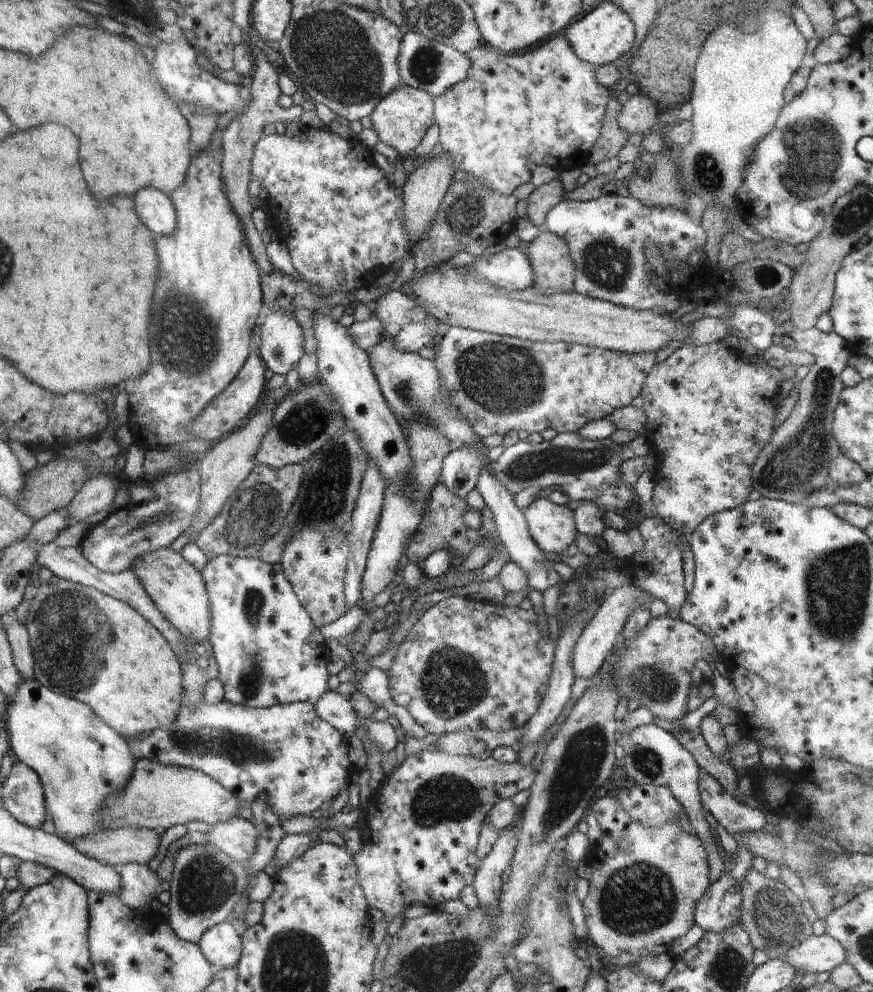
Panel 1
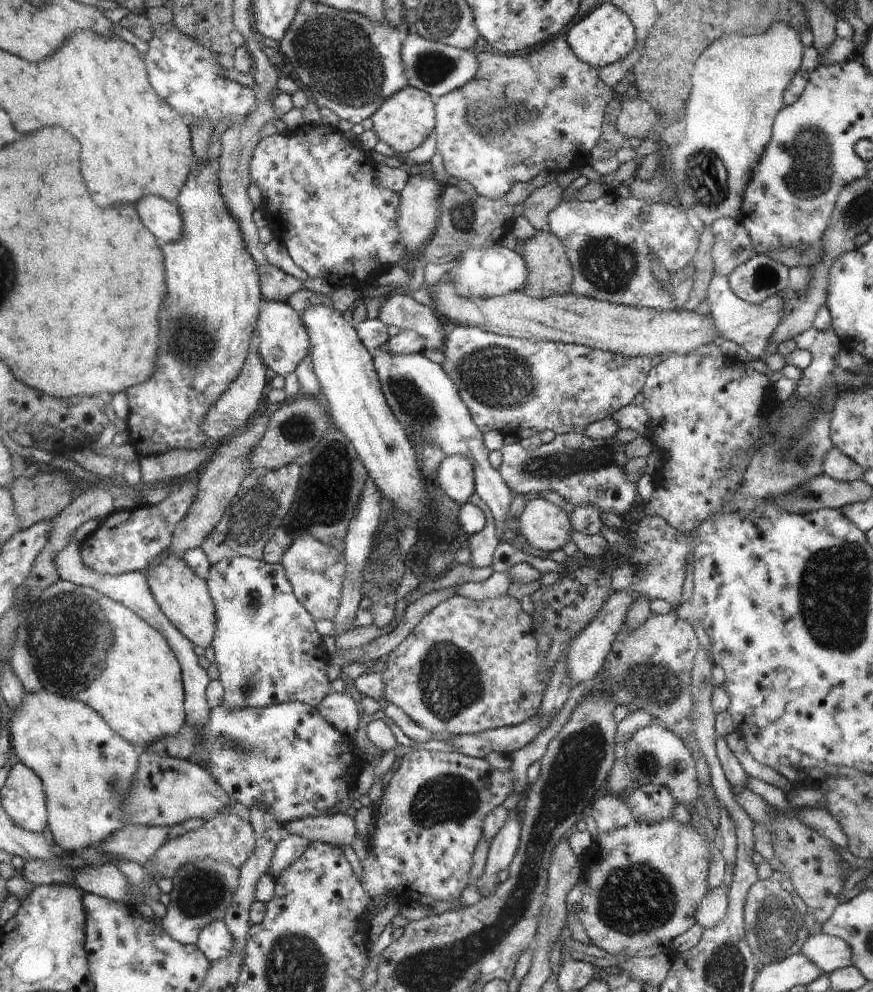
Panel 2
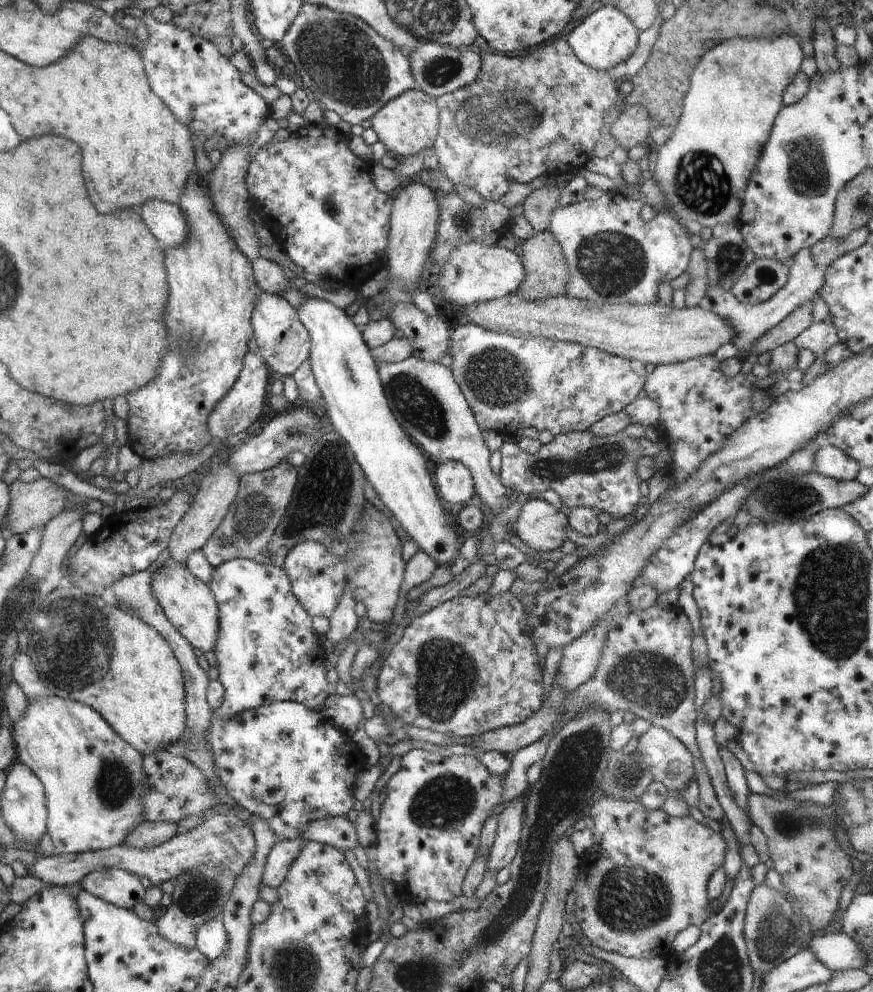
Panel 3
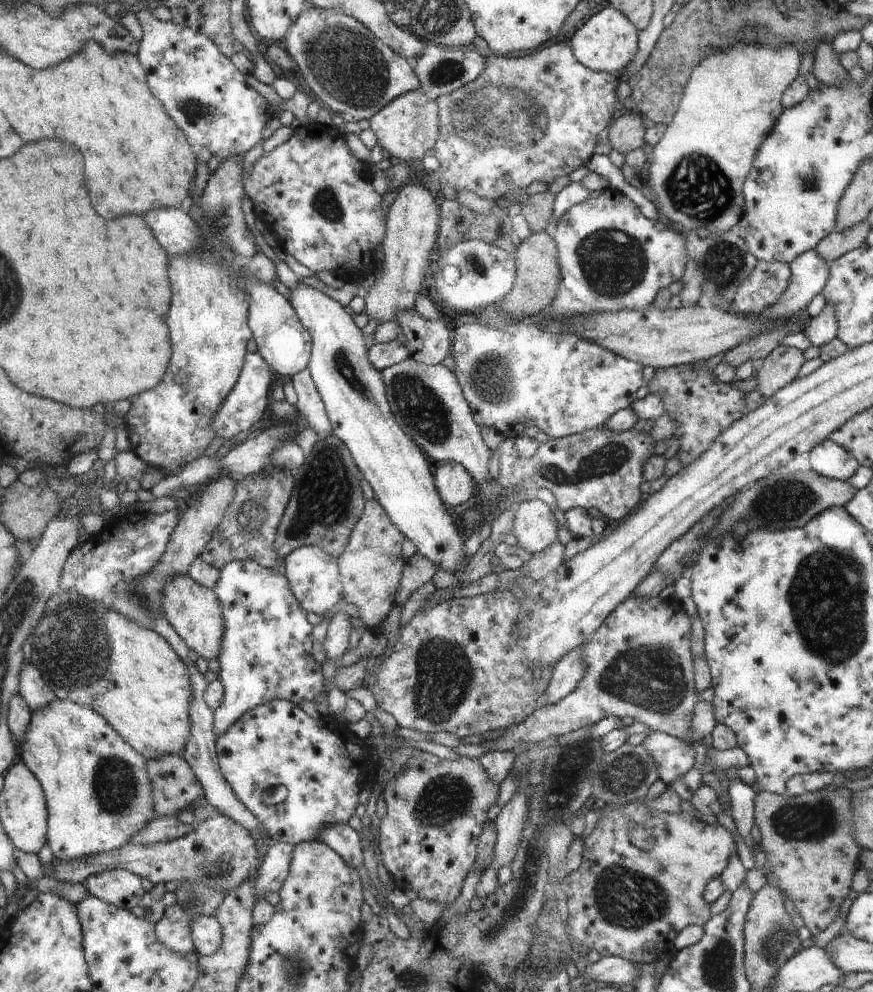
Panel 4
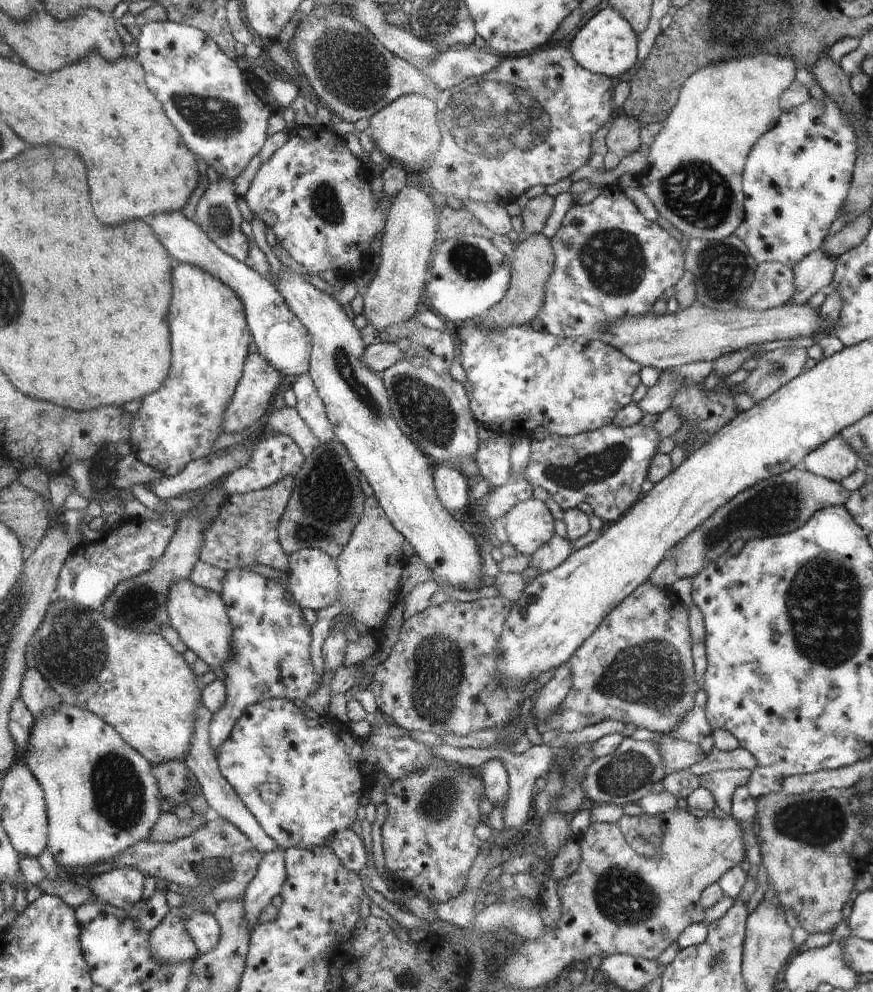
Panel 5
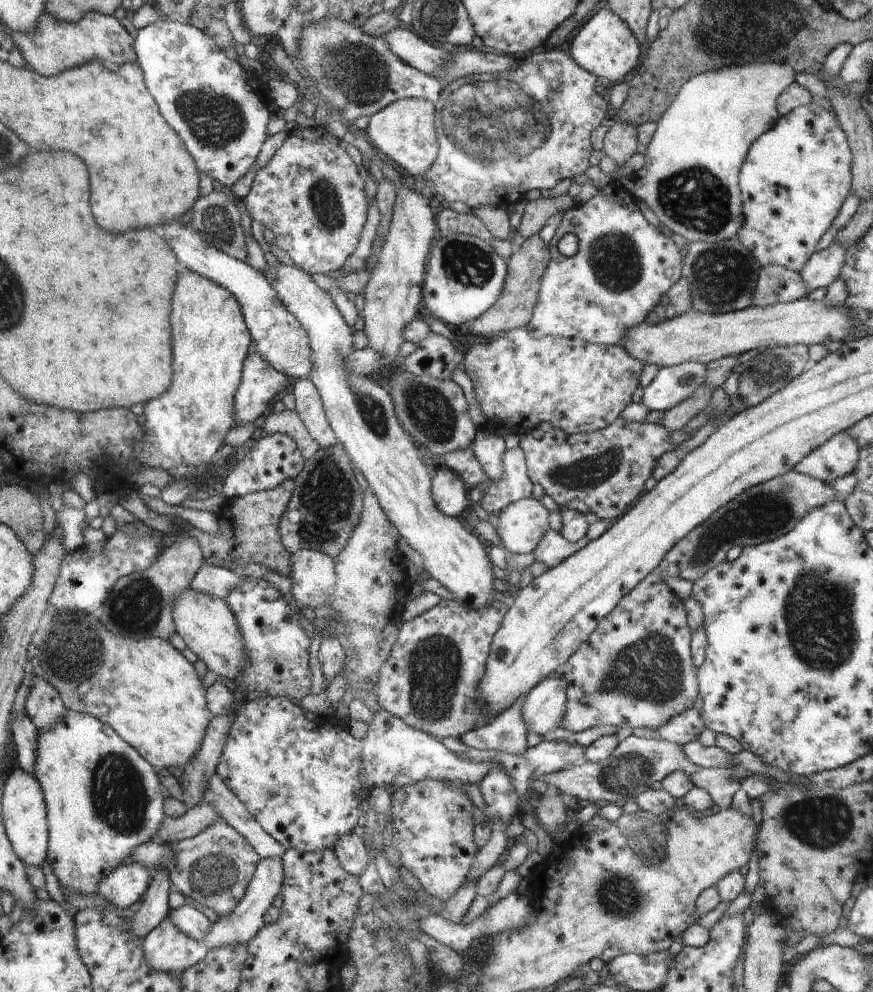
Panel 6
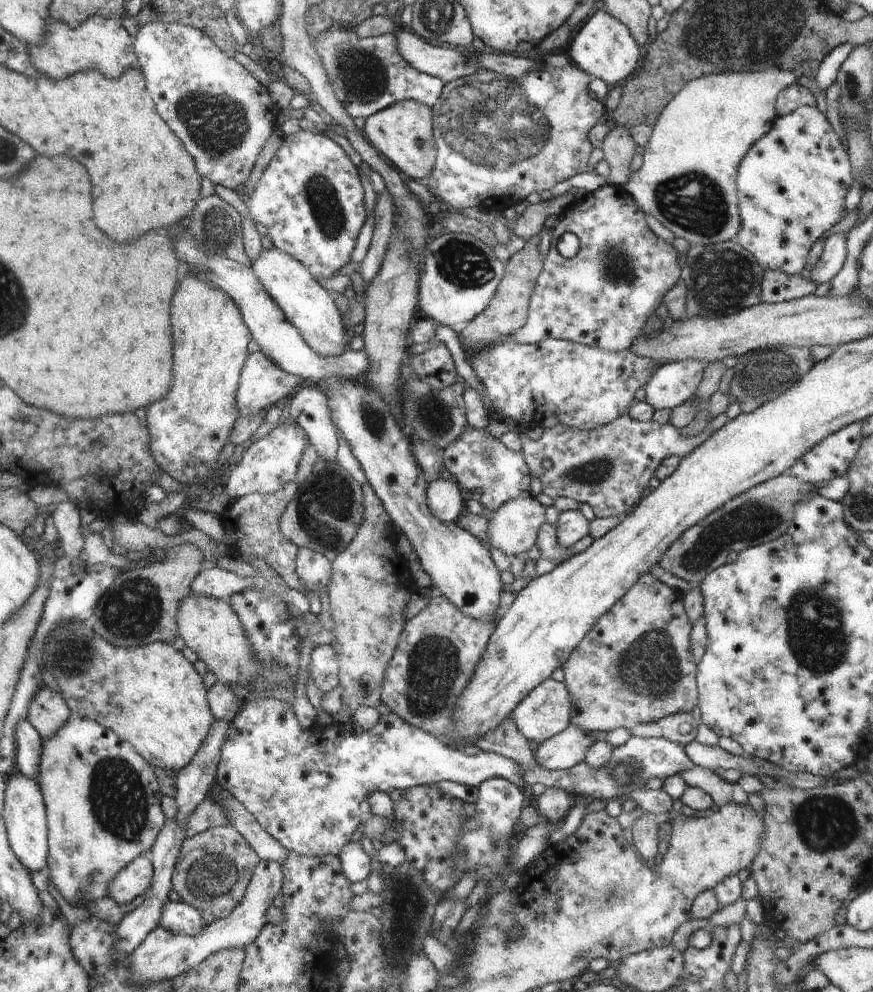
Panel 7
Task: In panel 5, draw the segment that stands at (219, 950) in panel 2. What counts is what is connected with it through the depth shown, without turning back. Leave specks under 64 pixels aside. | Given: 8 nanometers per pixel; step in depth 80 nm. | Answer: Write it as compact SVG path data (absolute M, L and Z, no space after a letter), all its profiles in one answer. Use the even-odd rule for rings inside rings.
M198 909L185 921L186 928L194 939L200 954L215 948L222 938L222 928L212 913Z

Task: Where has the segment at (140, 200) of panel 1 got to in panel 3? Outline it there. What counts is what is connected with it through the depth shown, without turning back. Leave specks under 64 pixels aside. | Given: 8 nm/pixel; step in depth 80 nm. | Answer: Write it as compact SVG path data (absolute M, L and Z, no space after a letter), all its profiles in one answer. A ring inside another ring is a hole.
M152 199L142 204L142 210L144 222L152 226L152 234L160 238L166 248L178 246L186 240L189 227L179 205Z

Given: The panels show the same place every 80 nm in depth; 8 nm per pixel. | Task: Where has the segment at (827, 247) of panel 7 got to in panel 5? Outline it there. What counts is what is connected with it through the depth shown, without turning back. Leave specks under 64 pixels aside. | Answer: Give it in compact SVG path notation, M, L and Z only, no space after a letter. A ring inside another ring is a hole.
M820 248L796 263L792 268L796 290L788 303L806 305L813 294L830 287L835 271L835 258Z

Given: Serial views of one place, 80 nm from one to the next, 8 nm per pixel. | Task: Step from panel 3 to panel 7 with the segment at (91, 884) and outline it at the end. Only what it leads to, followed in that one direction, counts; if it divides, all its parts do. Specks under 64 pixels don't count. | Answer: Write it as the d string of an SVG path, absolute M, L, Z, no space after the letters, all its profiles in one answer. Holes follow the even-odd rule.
M140 854L124 866L108 885L107 895L119 905L131 903L136 896L145 894L150 886L153 866L148 854Z

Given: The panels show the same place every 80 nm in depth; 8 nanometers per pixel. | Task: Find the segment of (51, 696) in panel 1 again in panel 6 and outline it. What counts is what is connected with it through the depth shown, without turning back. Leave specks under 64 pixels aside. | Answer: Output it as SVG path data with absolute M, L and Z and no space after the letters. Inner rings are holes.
M67 710L62 720L59 720L52 728L39 731L38 750L36 751L33 775L43 790L47 806L47 829L49 834L47 860L50 860L53 872L57 876L62 890L98 896L98 890L103 878L118 868L120 864L124 864L126 858L132 857L134 850L138 846L148 841L156 840L156 836L158 836L158 832L162 828L165 820L164 812L162 812L162 800L164 800L164 796L162 796L162 786L158 782L158 776L156 776L154 768L148 764L147 759L131 743L128 743L111 726L108 726L107 723L100 722L100 719L92 715Z

